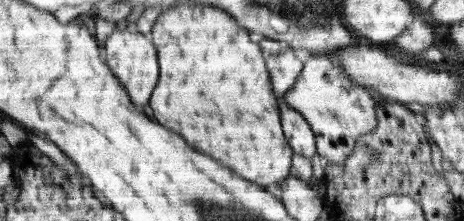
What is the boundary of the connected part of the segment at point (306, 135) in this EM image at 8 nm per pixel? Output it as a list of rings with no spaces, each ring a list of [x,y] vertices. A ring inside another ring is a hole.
[[[282,98],[278,102],[278,108],[281,109],[281,124],[286,140],[293,147],[293,151],[311,159],[317,152],[317,139],[309,121],[298,110],[290,108]]]

